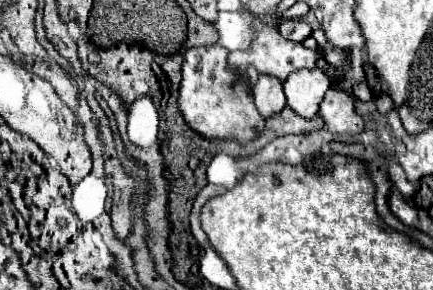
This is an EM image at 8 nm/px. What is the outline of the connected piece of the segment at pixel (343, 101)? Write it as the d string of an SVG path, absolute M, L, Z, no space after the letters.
M330 88L320 104L320 112L318 116L322 116L326 130L330 130L332 134L348 134L348 136L356 136L360 132L364 132L364 122L362 118L354 112L354 104L352 100L336 90Z

